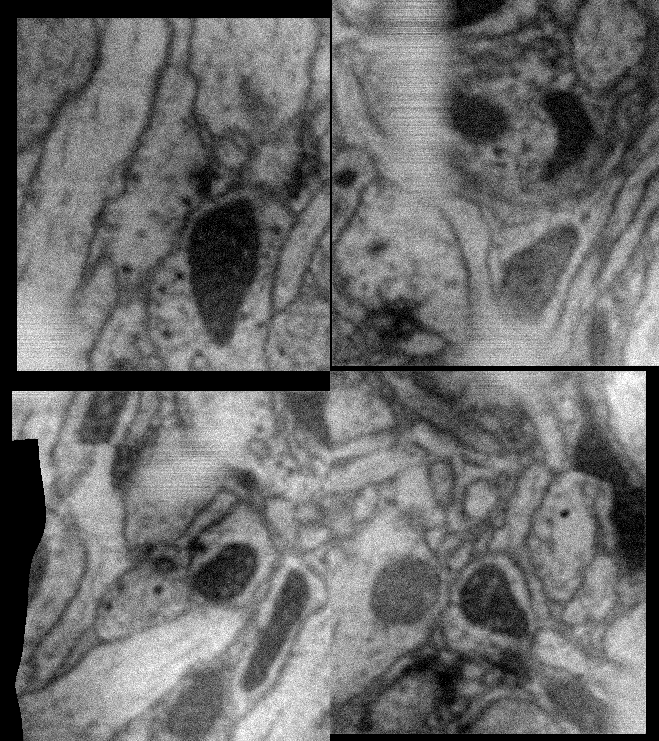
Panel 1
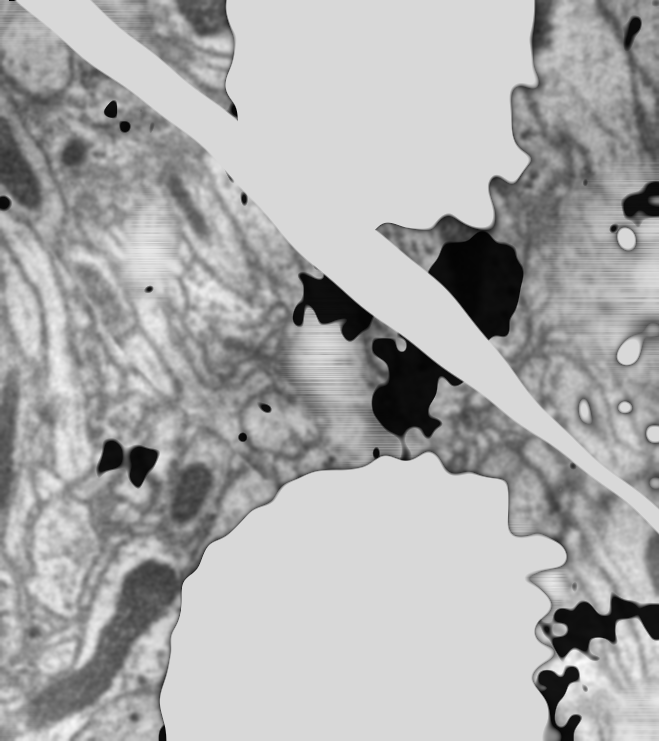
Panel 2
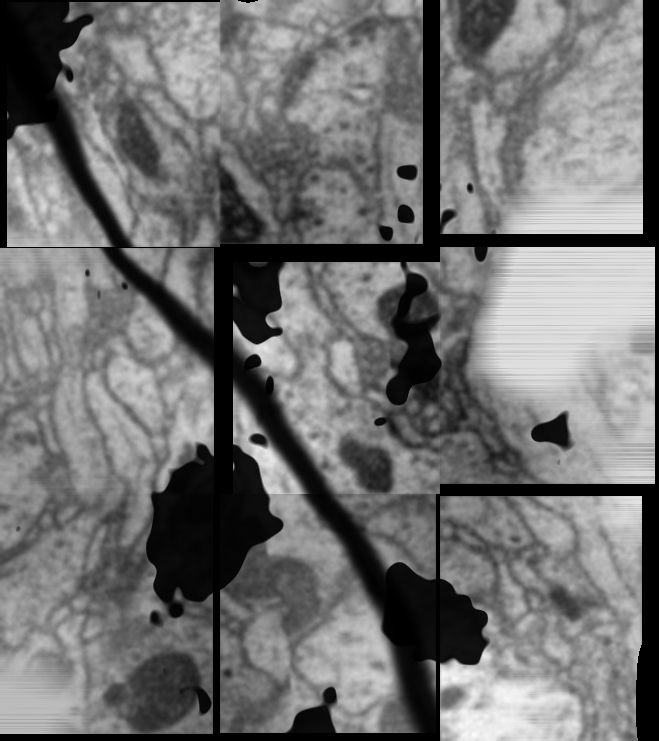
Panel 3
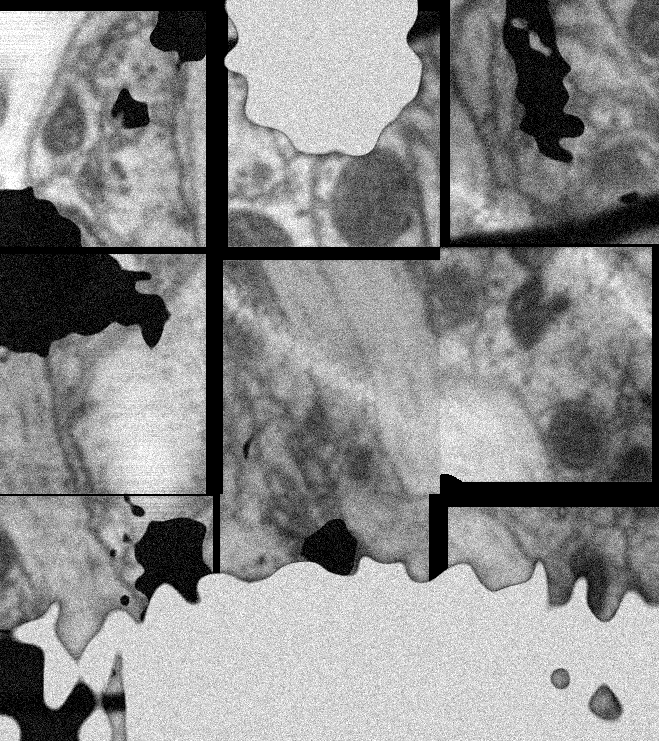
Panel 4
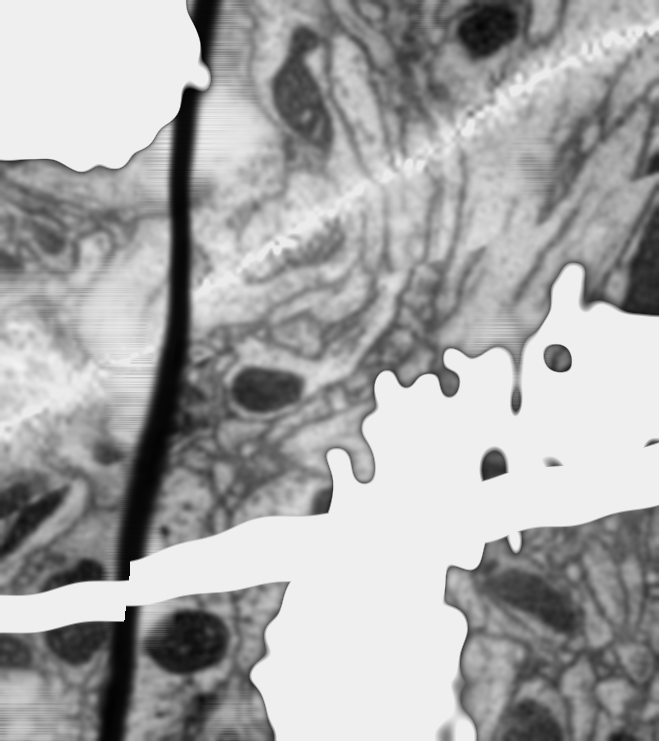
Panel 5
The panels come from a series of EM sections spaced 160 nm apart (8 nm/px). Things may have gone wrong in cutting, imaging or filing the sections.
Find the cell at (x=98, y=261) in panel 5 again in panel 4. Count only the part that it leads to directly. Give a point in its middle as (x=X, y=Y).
(x=115, y=535)

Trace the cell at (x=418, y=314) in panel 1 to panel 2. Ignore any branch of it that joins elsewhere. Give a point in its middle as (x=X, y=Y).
(x=207, y=299)

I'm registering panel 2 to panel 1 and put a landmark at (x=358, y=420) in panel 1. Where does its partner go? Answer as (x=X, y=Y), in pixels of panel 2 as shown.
(x=280, y=449)

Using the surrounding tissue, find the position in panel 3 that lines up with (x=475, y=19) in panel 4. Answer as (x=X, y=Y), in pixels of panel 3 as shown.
(x=204, y=298)

